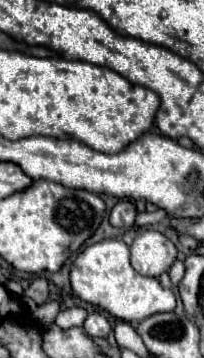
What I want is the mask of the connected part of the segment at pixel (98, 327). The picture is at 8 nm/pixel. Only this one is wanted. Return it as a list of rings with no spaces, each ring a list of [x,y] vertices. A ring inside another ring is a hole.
[[[91,313],[91,315],[85,319],[83,329],[85,329],[85,333],[91,335],[91,337],[107,337],[113,327],[111,327],[111,323],[107,321],[105,315],[101,315],[101,313]]]

